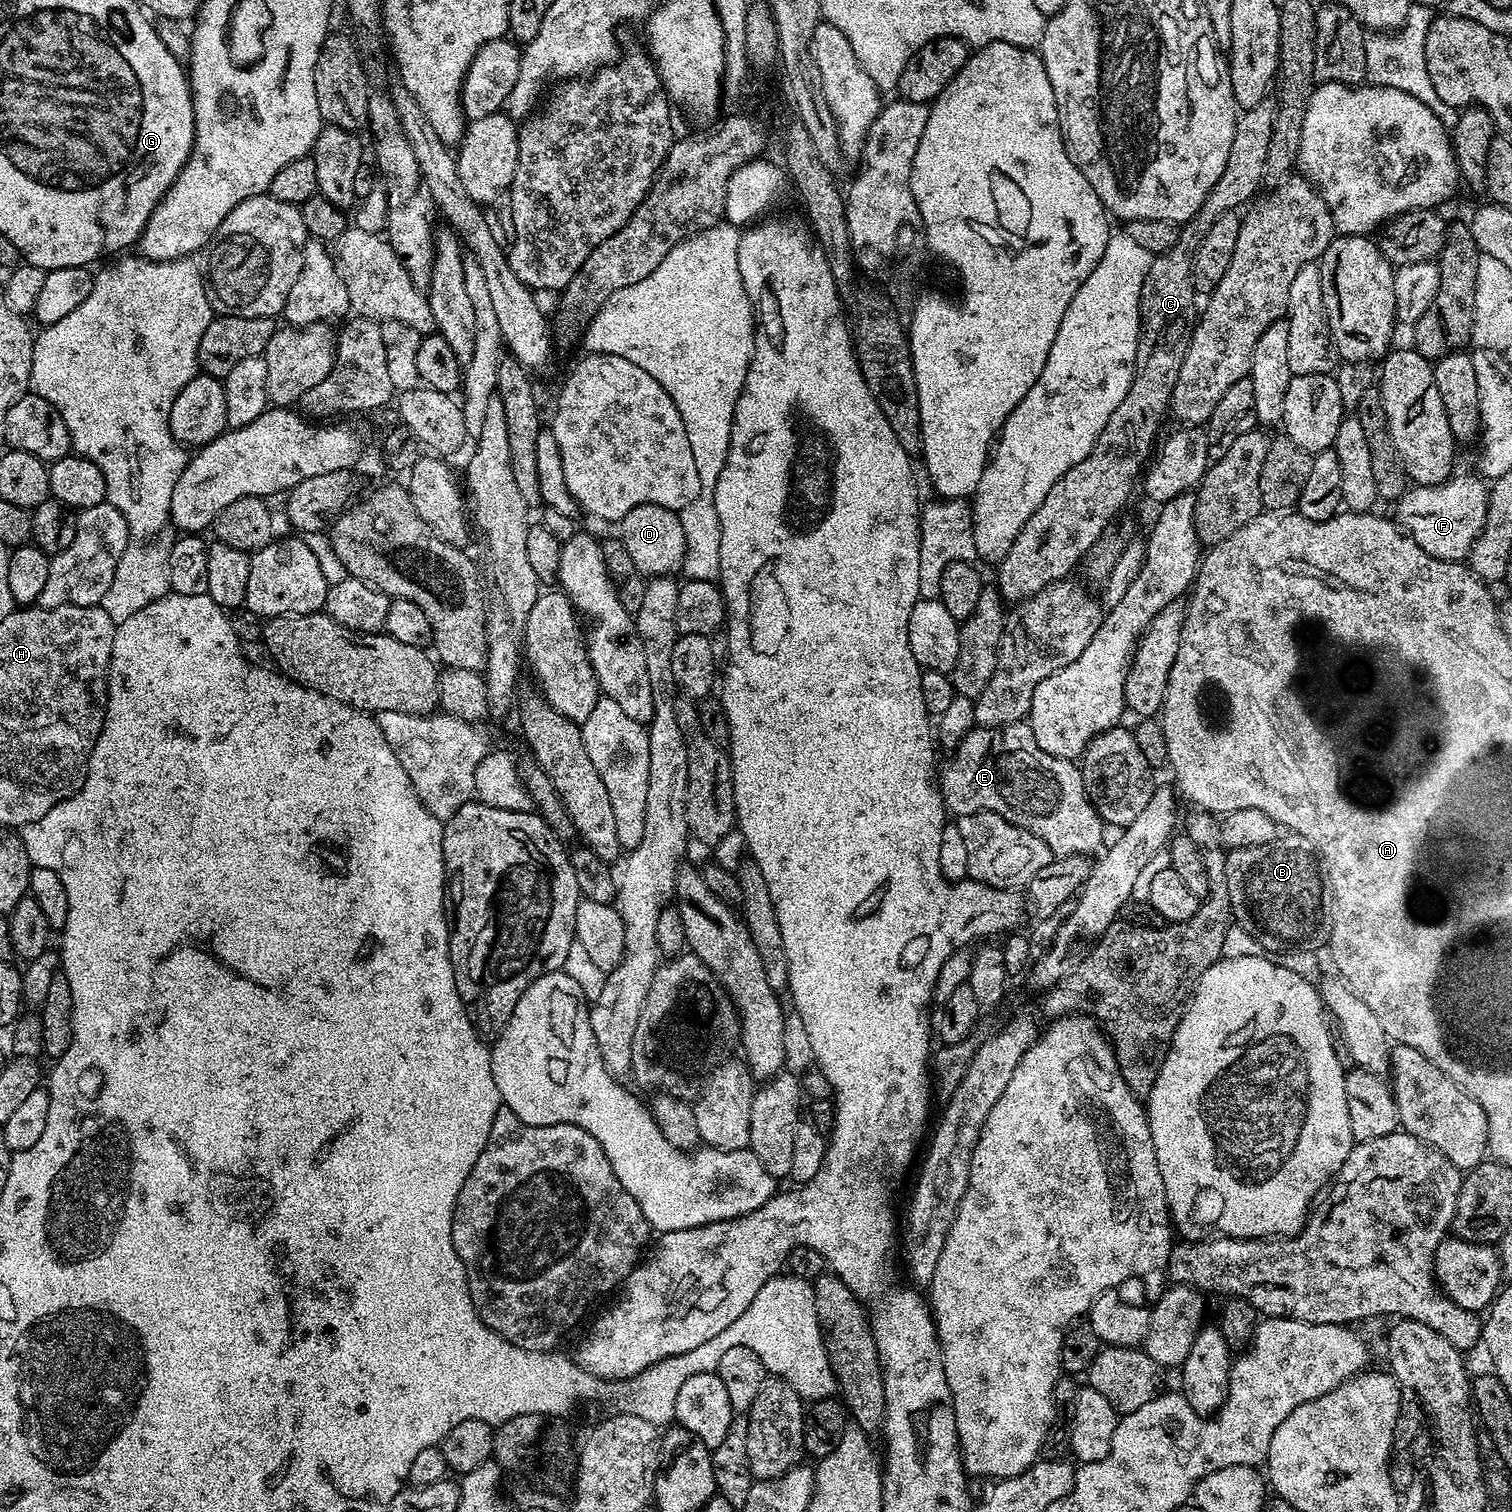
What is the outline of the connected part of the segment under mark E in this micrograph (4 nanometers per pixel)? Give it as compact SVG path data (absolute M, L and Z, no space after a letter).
M1031 723L1007 724L1001 728L977 726L967 732L951 752L952 757L945 768L943 765L938 783L944 807L951 815L953 812L953 817L969 816L975 812L1002 814L1002 818L1014 822L1014 826L1022 826L1030 830L1030 834L1046 841L1053 857L1056 858L1091 857L1092 852L1096 854L1101 851L1100 843L1104 840L1106 825L1100 819L1095 806L1088 801L1079 767L1071 760L1054 758L1054 754L1046 754L1046 750L1038 746L1038 738L1034 738Z

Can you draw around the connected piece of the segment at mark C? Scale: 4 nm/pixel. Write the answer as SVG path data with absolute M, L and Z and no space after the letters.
M1272 98L1258 102L1258 106L1253 108L1243 109L1237 115L1234 142L1230 142L1230 158L1226 162L1226 170L1222 170L1222 178L1218 178L1191 220L1181 227L1178 242L1174 242L1168 252L1153 255L1150 270L1146 270L1146 282L1142 282L1140 337L1136 373L1130 390L1126 398L1118 402L1118 410L1110 414L1090 454L1050 486L1050 494L1046 494L1046 498L1042 498L1042 506L1030 514L1018 538L1014 538L1010 554L1000 561L1000 573L995 583L1005 601L1028 600L1046 586L1071 577L1072 567L1083 561L1090 546L1094 546L1106 526L1113 524L1121 515L1119 512L1123 510L1124 503L1131 498L1132 487L1135 484L1137 487L1153 455L1156 431L1164 420L1164 412L1166 416L1169 411L1174 382L1178 382L1178 370L1182 370L1182 362L1196 328L1198 289L1192 281L1194 254L1218 218L1239 209L1239 204L1247 205L1261 191L1264 172L1269 171L1270 134L1274 134L1275 117L1276 102Z

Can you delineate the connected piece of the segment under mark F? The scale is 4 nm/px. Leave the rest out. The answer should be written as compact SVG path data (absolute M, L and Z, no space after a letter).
M1456 474L1432 487L1415 485L1409 487L1396 502L1397 523L1431 557L1442 561L1463 561L1480 536L1488 513L1490 490L1487 483L1476 476Z

